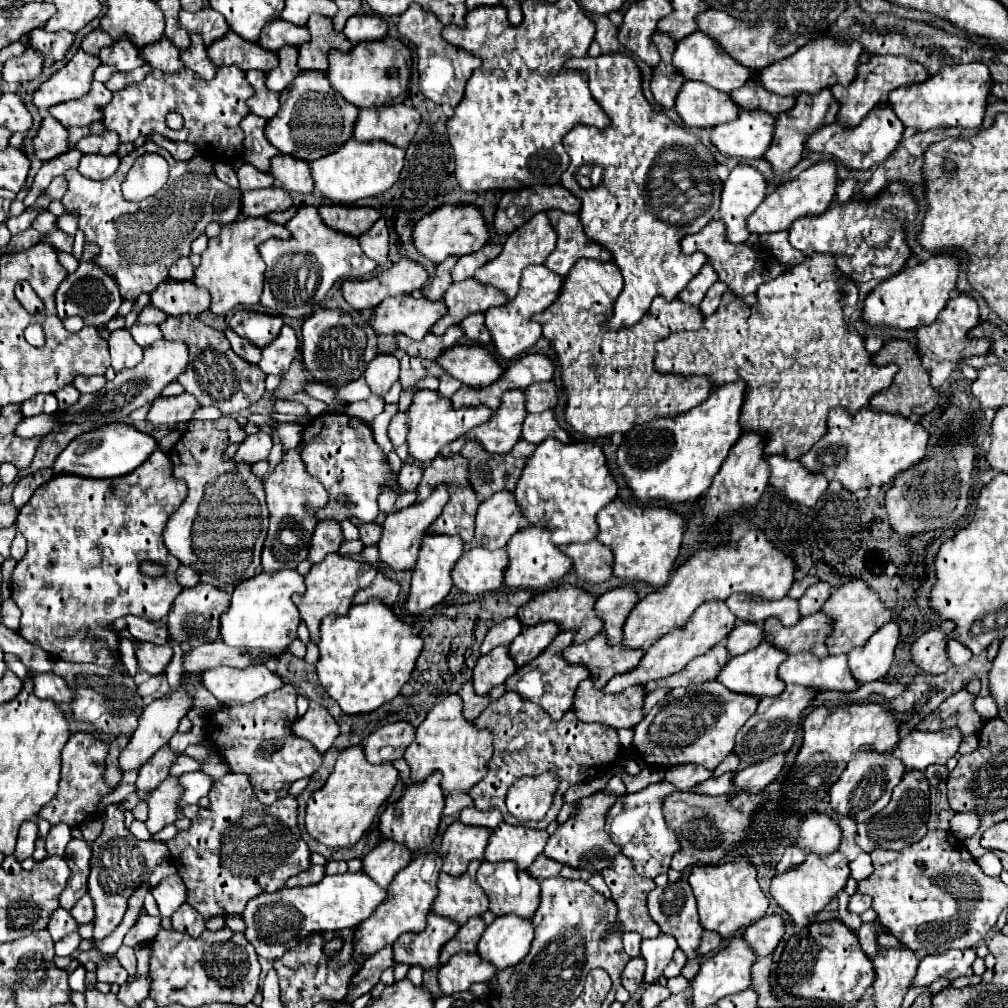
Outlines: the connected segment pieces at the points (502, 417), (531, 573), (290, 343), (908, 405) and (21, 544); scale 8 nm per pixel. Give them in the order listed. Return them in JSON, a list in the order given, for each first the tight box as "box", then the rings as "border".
[{"box":[444,391,524,455],"border":[[[504,391],[500,407],[494,411],[490,421],[474,427],[460,439],[444,447],[444,455],[460,453],[466,441],[480,443],[488,453],[508,453],[520,439],[520,427],[524,421],[524,395],[522,391]]]},{"box":[504,527,572,589],"border":[[[526,527],[520,529],[506,545],[508,551],[508,567],[504,569],[504,585],[506,587],[522,587],[522,589],[540,589],[550,583],[556,583],[566,575],[566,571],[572,567],[572,561],[566,559],[566,555],[552,545],[548,531],[538,527]]]},{"box":[260,325,298,375],"border":[[[284,325],[280,335],[268,345],[262,347],[262,359],[260,359],[260,369],[264,373],[274,373],[274,375],[284,375],[290,367],[290,363],[296,359],[296,347],[298,347],[298,337],[292,331],[292,327]]]},{"box":[870,341,938,419],"border":[[[890,341],[886,343],[876,355],[884,355],[884,357],[894,357],[896,365],[904,365],[904,369],[900,369],[892,381],[892,385],[888,389],[884,389],[882,393],[878,393],[874,397],[874,403],[880,405],[870,405],[872,411],[882,411],[882,413],[890,413],[890,415],[904,415],[906,419],[912,417],[922,417],[926,413],[930,413],[934,409],[934,405],[938,403],[938,393],[930,387],[930,375],[928,369],[924,369],[924,365],[920,363],[918,351],[912,349],[908,345],[908,341]]]},{"box":[11,533,26,559],"border":[[[17,533],[11,546],[11,557],[12,559],[22,559],[22,555],[24,555],[24,551],[26,551],[26,539],[22,537],[21,533]]]}]

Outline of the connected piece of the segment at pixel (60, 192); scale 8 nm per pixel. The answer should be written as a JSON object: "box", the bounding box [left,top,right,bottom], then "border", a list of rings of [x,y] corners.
{"box":[44,177,66,201],"border":[[[56,177],[46,189],[44,189],[44,195],[48,195],[52,201],[60,201],[66,193],[66,179],[64,177]]]}

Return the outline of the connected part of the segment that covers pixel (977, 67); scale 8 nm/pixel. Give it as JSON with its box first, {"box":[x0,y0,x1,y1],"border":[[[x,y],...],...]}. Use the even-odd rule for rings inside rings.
{"box":[886,63,992,131],"border":[[[984,63],[942,67],[936,75],[928,77],[926,81],[918,85],[900,87],[888,93],[886,105],[894,109],[894,113],[904,123],[904,127],[912,127],[916,131],[930,131],[930,129],[940,129],[940,127],[976,129],[980,127],[982,117],[984,117],[990,83],[992,83],[990,71]]]}

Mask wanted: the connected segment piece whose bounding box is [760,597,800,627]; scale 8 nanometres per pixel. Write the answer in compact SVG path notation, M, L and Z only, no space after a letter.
M784 597L784 599L780 599L780 601L770 601L770 603L766 603L766 613L764 613L764 617L760 619L760 621L764 621L766 617L776 617L776 619L780 619L780 623L782 625L792 625L792 623L796 623L798 619L800 619L800 615L798 615L798 611L796 611L796 601L794 599L790 599L790 597Z

